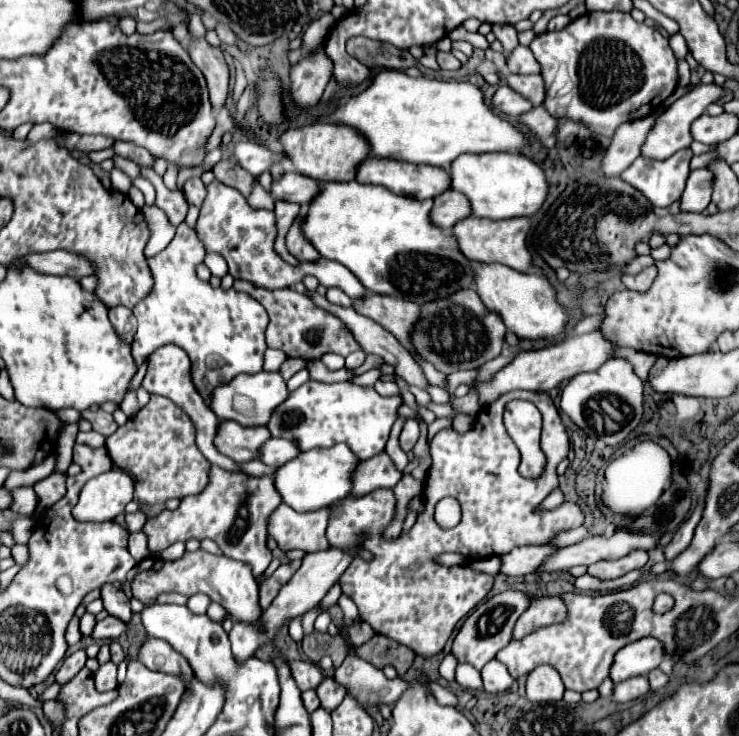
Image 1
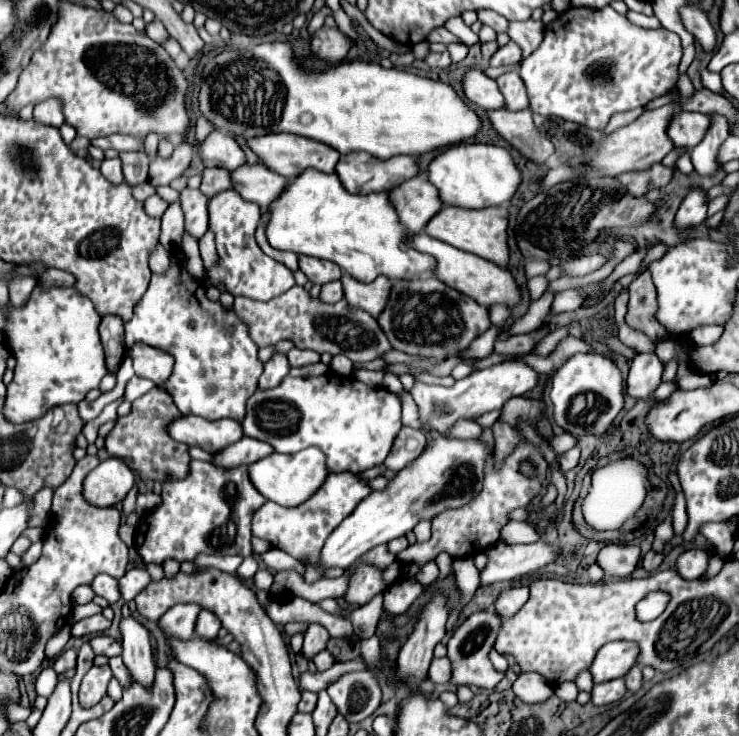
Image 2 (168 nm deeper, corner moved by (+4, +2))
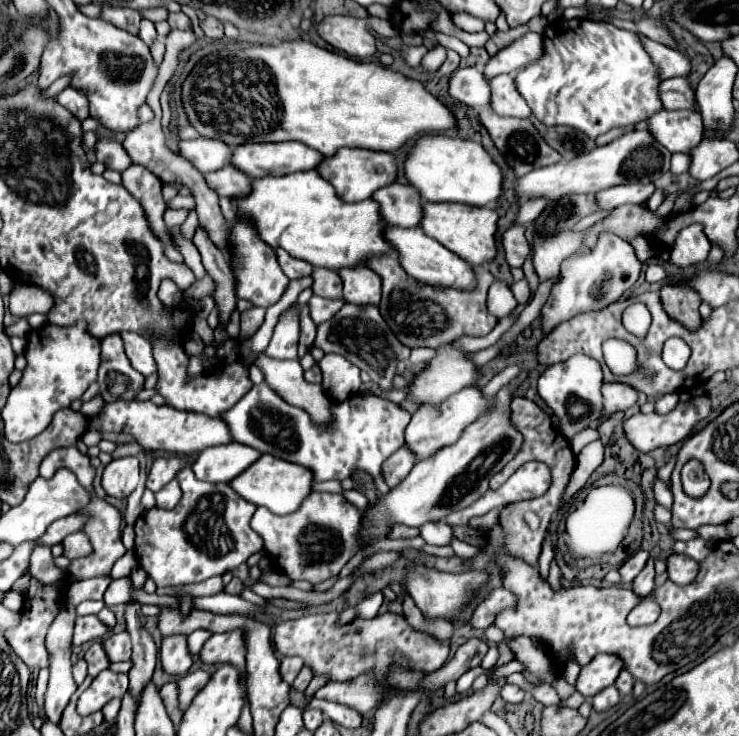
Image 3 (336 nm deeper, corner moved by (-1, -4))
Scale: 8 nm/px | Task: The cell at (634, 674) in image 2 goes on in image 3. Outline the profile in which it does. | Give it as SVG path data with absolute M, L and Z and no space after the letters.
M622 671L622 675L616 679L614 685L618 687L618 691L622 695L630 695L632 693L632 687L634 687L634 677L628 671Z

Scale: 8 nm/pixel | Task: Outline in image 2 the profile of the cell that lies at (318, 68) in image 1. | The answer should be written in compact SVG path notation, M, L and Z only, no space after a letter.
M321 27L313 33L311 51L321 59L331 59L331 63L341 61L351 47L353 39L349 39L339 27Z

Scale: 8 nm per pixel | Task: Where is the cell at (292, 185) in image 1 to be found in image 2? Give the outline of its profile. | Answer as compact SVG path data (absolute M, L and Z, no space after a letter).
M245 163L241 165L241 169L233 169L231 181L233 181L233 189L245 201L257 203L261 209L269 207L271 201L279 197L285 185L289 183L289 179L273 173L261 163L255 163L255 165Z

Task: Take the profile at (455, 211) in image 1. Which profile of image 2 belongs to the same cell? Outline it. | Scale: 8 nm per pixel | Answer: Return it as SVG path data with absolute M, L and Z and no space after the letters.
M423 175L397 185L397 189L391 189L389 201L395 207L401 225L405 225L411 233L421 233L425 223L443 207L437 189Z

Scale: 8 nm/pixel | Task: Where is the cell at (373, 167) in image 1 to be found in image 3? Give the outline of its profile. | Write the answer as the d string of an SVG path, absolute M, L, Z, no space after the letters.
M342 149L338 151L338 155L334 155L334 159L326 159L326 163L322 163L322 167L318 167L320 175L332 183L332 187L336 189L338 197L344 201L364 201L370 199L374 195L374 191L378 191L380 187L386 187L390 183L396 181L398 177L398 163L396 157L390 153L382 153L382 151L358 151L358 149Z

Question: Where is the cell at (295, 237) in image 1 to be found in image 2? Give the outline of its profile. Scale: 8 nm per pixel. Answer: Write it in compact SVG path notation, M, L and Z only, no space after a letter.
M299 257L299 269L307 275L313 285L325 285L329 281L337 281L341 277L341 269L333 265L333 261L321 261L317 257Z

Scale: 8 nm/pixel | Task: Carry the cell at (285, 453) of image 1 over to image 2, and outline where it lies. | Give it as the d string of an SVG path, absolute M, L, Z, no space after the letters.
M241 437L237 443L225 447L221 453L213 453L211 463L215 467L231 469L231 467L239 467L239 465L251 465L251 461L257 461L257 459L265 457L267 453L273 453L271 445L263 445L257 439Z

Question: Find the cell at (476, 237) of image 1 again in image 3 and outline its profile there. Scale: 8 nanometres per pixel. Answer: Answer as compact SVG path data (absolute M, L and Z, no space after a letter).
M424 203L422 231L442 243L452 253L460 255L470 265L492 263L498 255L496 249L496 231L498 231L498 213L492 207L466 207L458 203Z

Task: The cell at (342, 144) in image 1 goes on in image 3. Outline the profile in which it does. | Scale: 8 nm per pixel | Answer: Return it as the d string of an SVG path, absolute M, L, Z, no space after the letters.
M298 141L286 143L246 143L234 149L232 165L252 179L280 177L296 171L316 169L326 157Z

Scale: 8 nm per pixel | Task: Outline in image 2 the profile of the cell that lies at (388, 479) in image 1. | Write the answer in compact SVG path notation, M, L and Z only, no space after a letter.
M331 473L321 485L319 493L309 497L303 505L297 507L281 507L273 501L261 505L253 515L253 535L267 539L271 547L281 549L295 557L297 561L307 561L317 565L317 553L321 553L329 533L337 529L337 525L371 493L367 481L357 479L353 473Z

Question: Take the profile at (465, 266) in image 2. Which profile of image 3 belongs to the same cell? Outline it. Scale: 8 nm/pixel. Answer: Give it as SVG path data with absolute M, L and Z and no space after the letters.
M386 227L384 235L394 245L396 253L398 253L398 261L402 263L406 273L410 273L420 283L434 285L434 287L452 287L452 289L460 289L460 291L474 291L476 289L478 279L476 279L474 269L462 257L450 253L450 249L442 247L438 241L424 235L424 231L420 231L420 227L416 227L416 229Z

